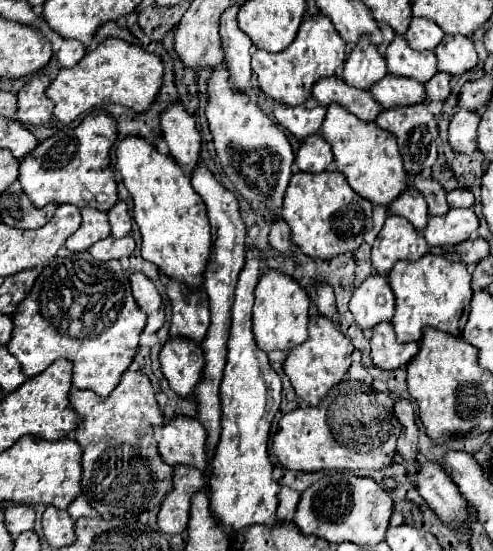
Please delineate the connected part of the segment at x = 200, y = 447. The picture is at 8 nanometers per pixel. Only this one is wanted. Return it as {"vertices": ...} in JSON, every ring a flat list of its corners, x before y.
{"vertices":[[175,417,171,423,155,427,153,437,167,465,189,465,199,471,207,469,207,431,197,419]]}

